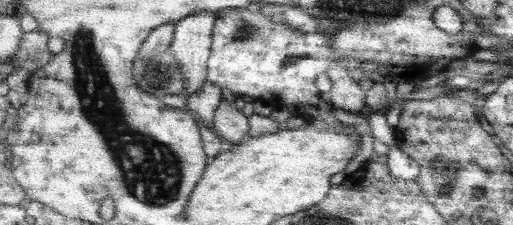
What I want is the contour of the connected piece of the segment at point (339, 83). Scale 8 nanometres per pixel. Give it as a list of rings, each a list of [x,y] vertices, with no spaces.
[[[333,64],[327,74],[332,83],[328,94],[332,104],[349,114],[363,115],[366,111],[365,91],[361,90],[359,84],[351,79],[347,68],[341,64]]]

